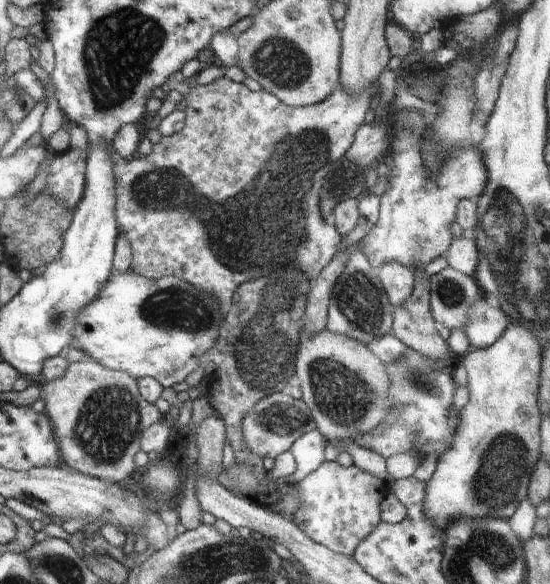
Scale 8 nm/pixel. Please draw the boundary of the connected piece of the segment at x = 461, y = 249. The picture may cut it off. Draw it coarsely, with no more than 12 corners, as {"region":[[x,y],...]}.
{"region":[[474,235],[454,237],[444,253],[449,266],[475,277]]}

